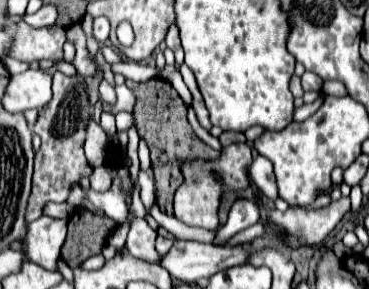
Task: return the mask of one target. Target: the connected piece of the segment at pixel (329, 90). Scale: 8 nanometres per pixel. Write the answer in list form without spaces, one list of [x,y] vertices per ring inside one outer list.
[[[325,82],[323,84],[323,94],[325,96],[347,96],[347,90],[341,82]]]

